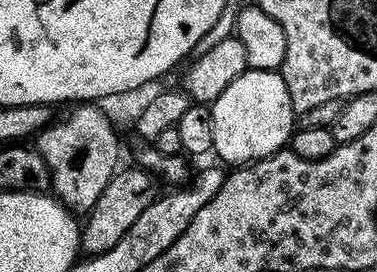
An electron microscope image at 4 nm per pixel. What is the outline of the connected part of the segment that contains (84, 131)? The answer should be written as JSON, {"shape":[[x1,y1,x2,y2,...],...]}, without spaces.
{"shape":[[80,103,69,109,61,121,53,120,36,134,34,148,46,159,50,189,56,200,73,214,84,215,98,203,98,195,106,191,106,183,118,172,120,141,116,138,117,128,96,103]]}

